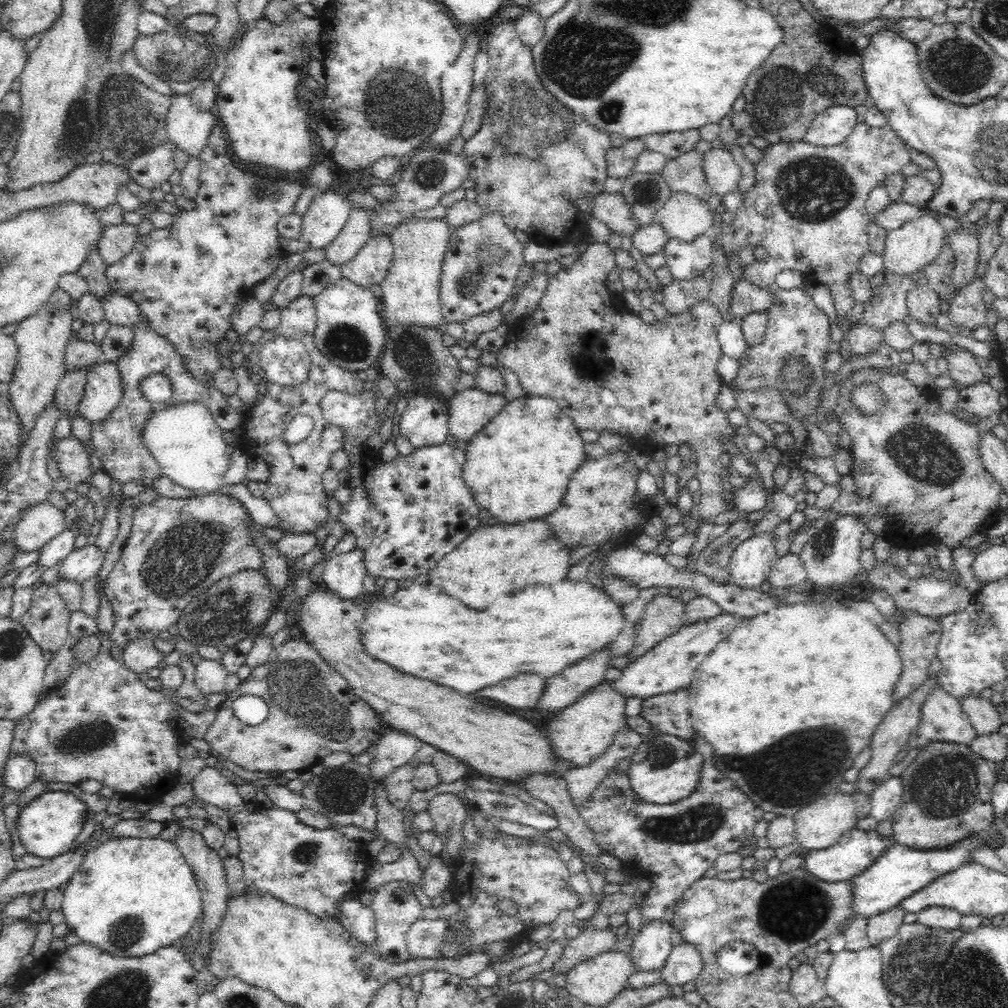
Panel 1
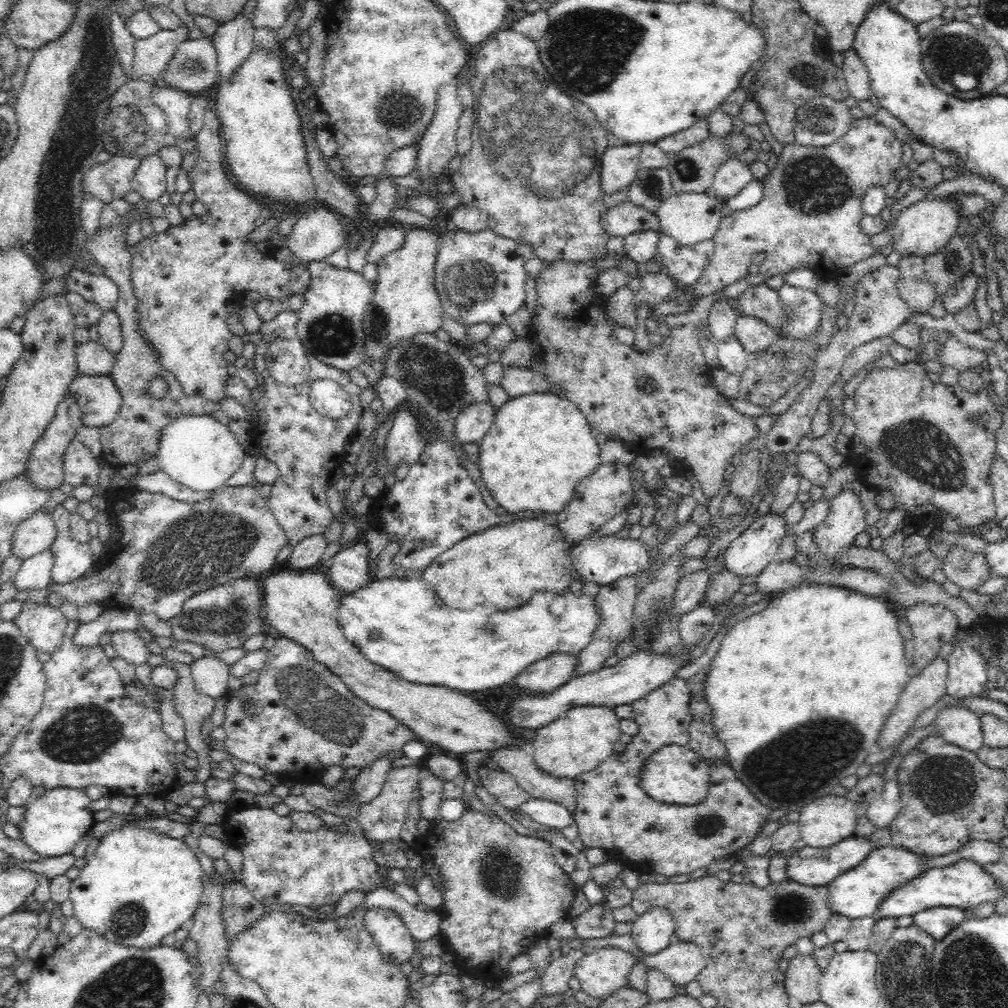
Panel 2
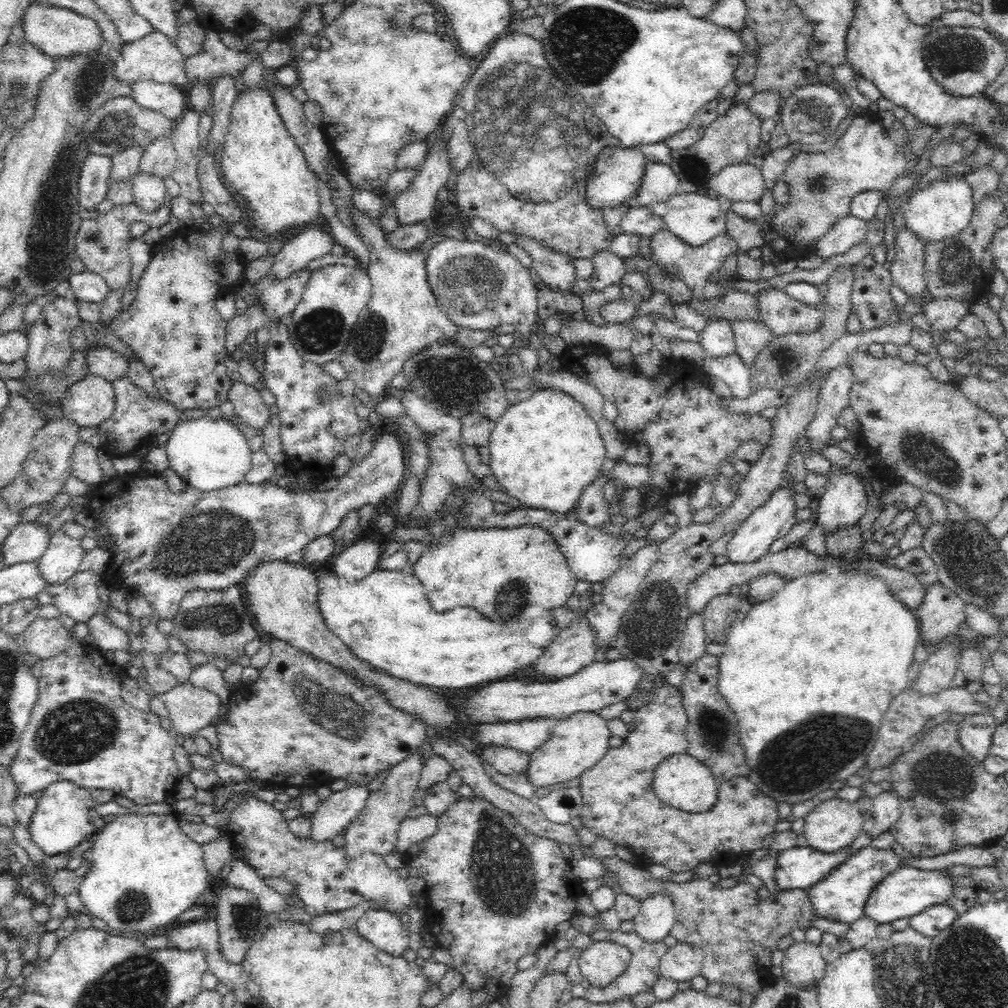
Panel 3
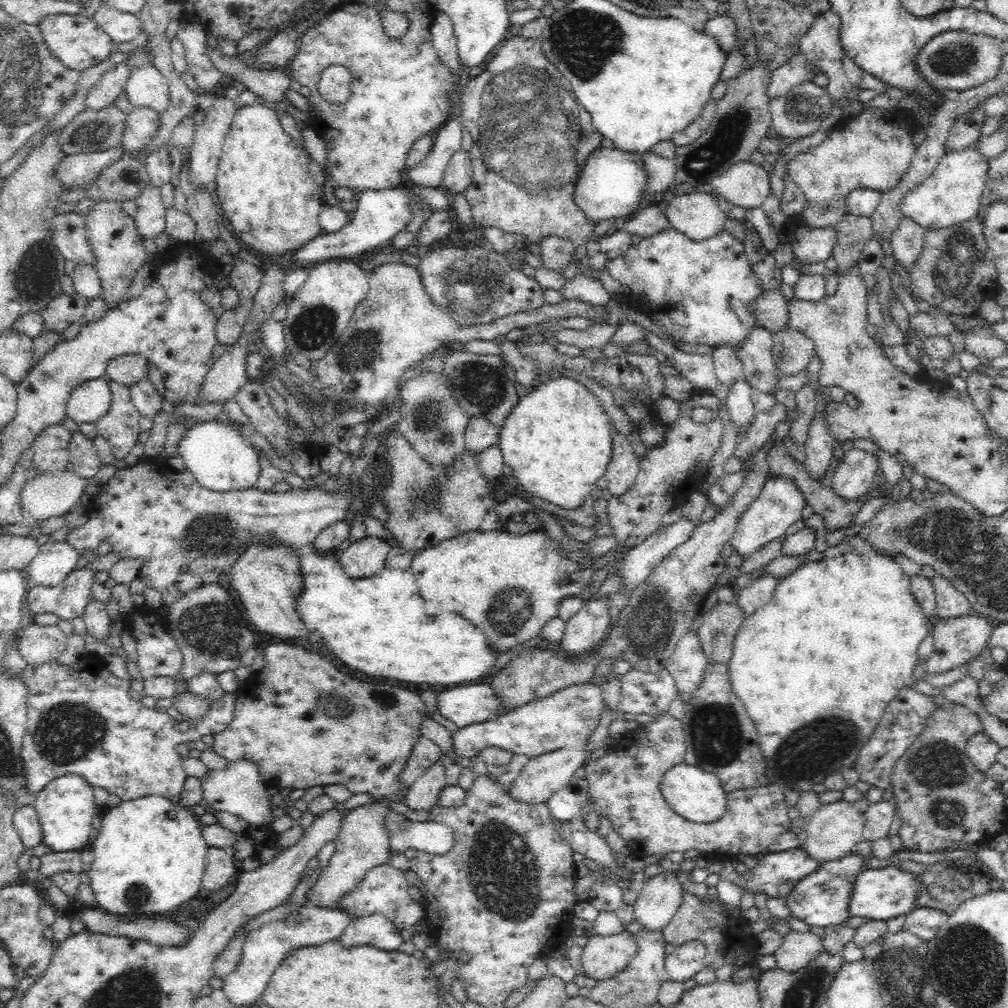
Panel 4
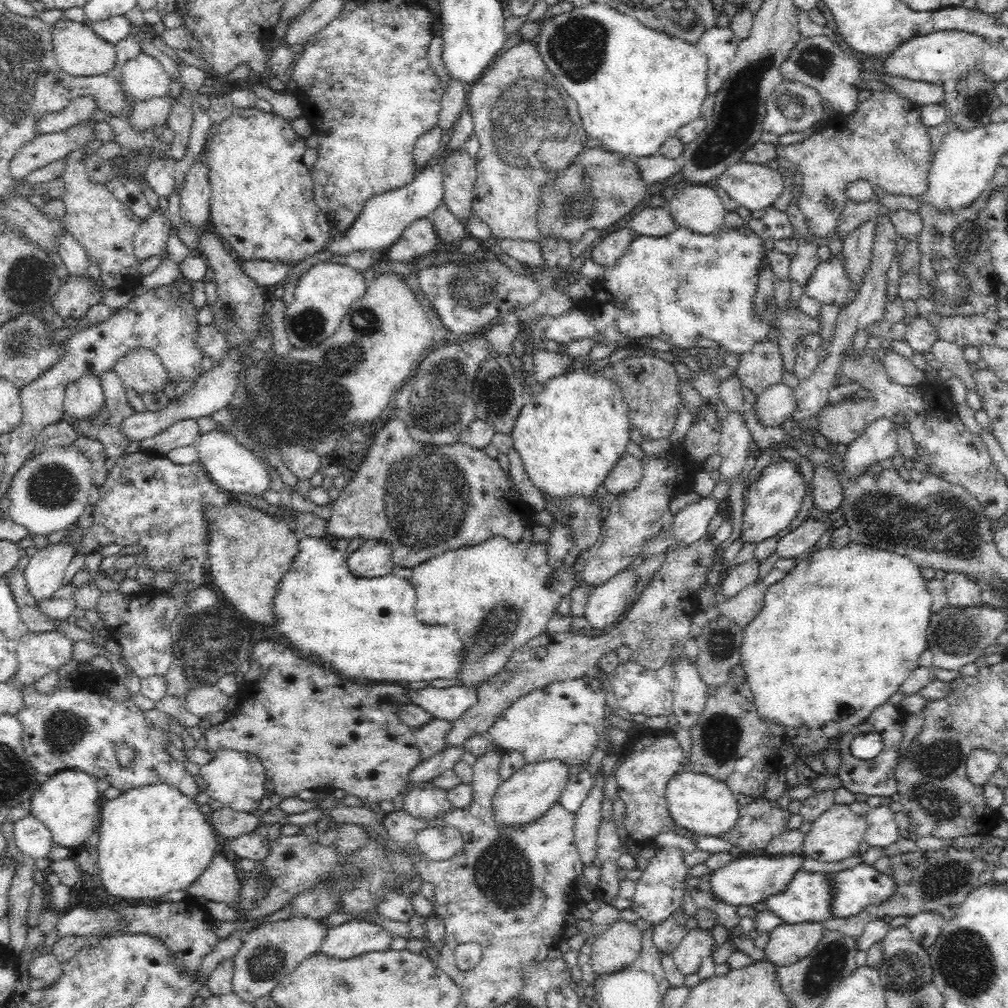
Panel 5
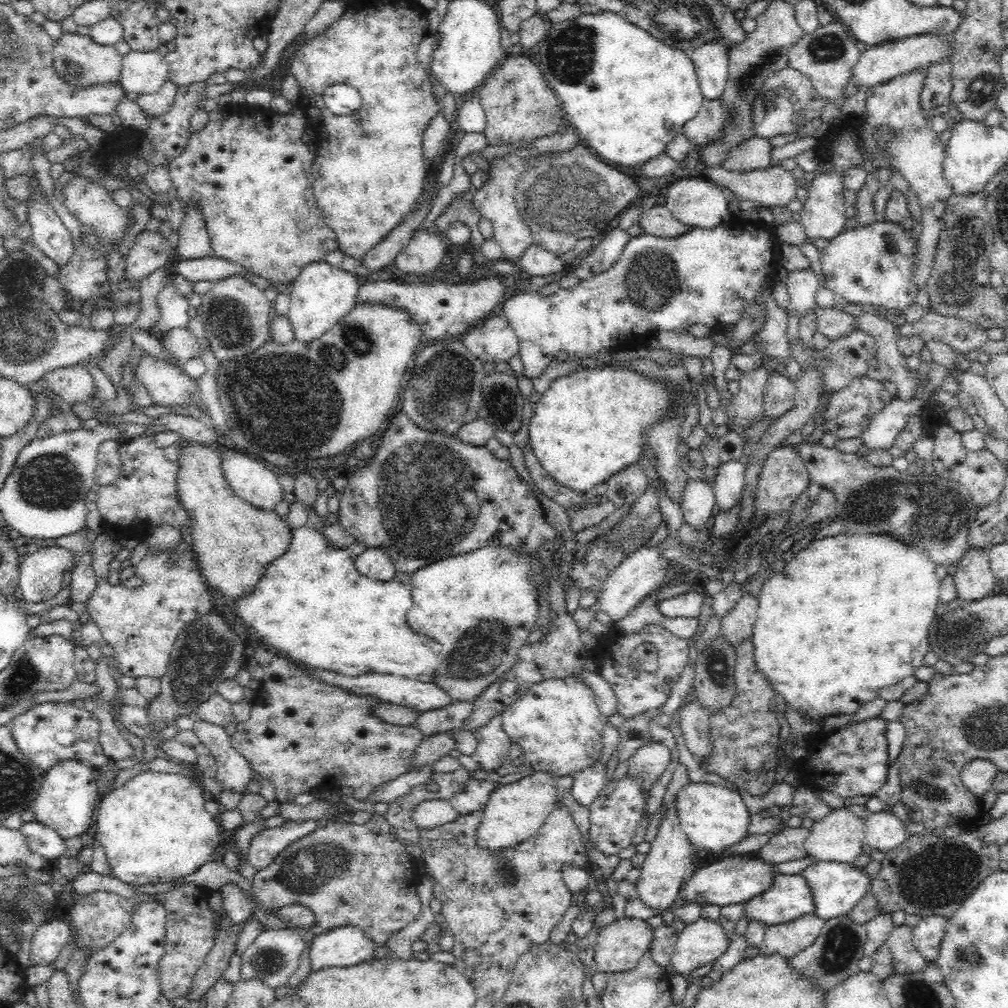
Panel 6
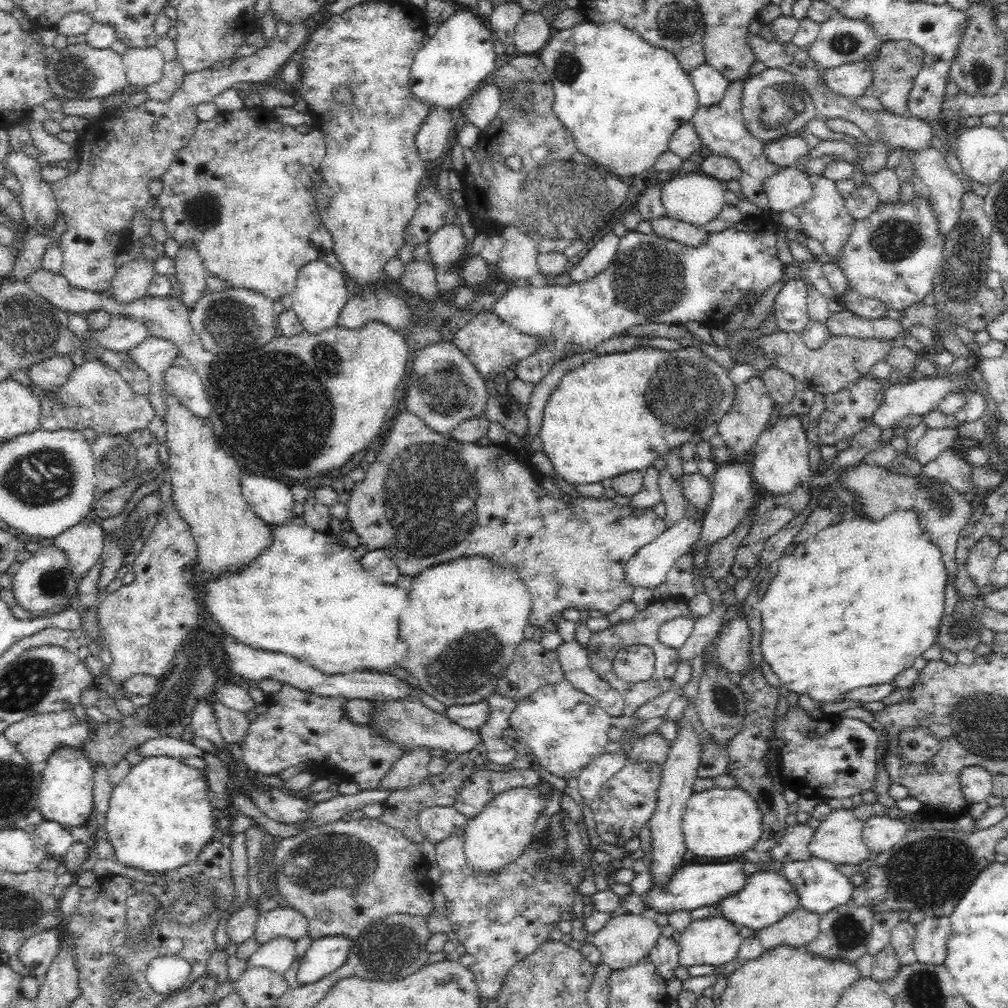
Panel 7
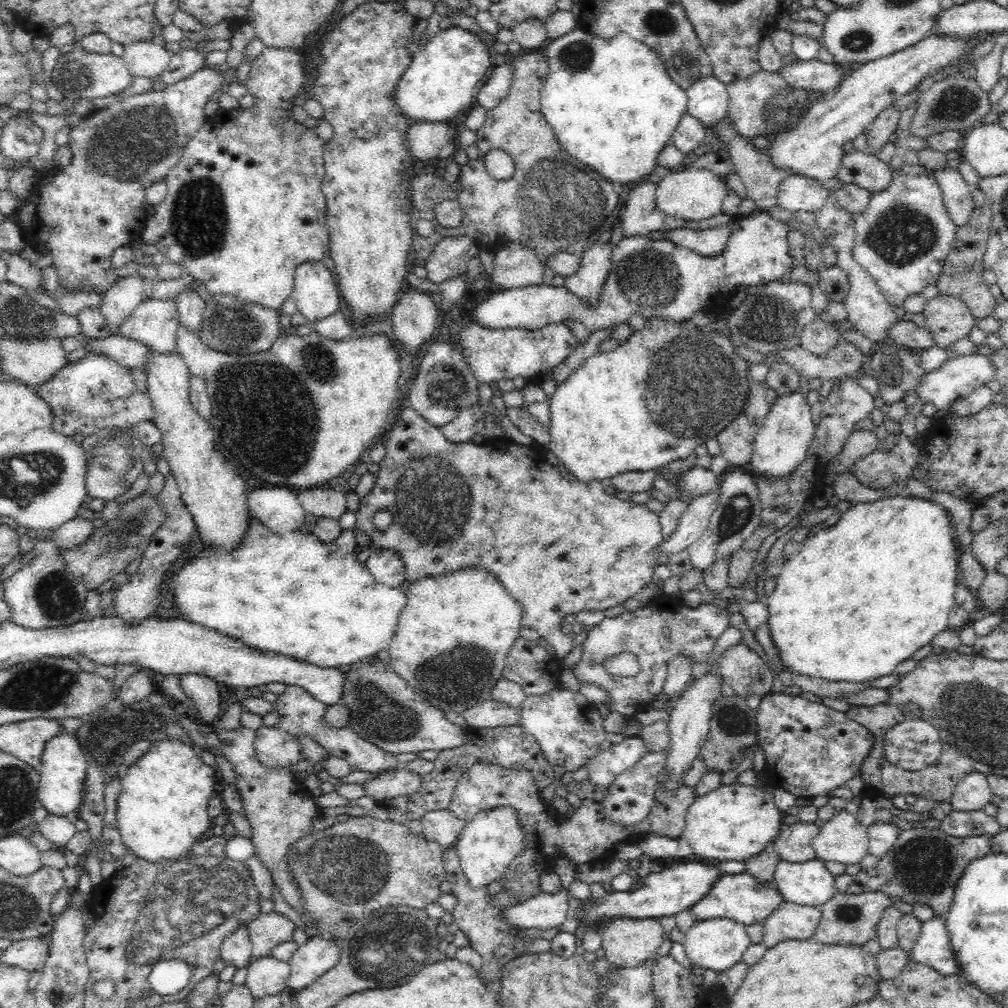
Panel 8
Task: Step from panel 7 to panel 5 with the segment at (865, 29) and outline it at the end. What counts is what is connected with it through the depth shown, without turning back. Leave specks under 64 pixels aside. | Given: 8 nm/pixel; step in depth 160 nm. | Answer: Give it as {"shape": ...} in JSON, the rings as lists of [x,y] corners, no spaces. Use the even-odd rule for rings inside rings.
{"shape":[[[825,35],[813,37],[801,37],[792,47],[788,58],[779,68],[783,82],[800,82],[806,86],[815,88],[822,99],[829,102],[833,114],[851,115],[856,112],[859,88],[856,82],[861,72],[856,61],[852,59],[852,53],[842,43],[832,43]]]}

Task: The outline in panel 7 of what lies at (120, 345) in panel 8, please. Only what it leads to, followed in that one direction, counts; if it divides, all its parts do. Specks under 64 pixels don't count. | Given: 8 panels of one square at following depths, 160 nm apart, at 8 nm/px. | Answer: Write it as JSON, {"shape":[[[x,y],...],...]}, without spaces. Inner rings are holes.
{"shape":[[[148,337],[144,342],[130,350],[126,350],[130,359],[149,374],[150,394],[147,398],[154,408],[154,418],[148,424],[148,430],[158,444],[165,443],[167,409],[163,397],[163,376],[166,369],[172,365],[174,358],[180,356],[180,349],[172,342],[159,337]]]}

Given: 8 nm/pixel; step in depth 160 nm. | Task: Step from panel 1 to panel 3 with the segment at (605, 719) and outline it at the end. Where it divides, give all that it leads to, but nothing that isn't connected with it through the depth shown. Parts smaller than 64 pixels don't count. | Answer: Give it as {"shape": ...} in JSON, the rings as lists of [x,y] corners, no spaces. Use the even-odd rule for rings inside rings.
{"shape":[[[576,712],[562,720],[553,728],[550,738],[529,755],[528,770],[526,770],[528,782],[536,788],[542,788],[578,778],[586,770],[596,766],[611,748],[609,744],[611,731],[608,727],[608,722],[596,712]]]}

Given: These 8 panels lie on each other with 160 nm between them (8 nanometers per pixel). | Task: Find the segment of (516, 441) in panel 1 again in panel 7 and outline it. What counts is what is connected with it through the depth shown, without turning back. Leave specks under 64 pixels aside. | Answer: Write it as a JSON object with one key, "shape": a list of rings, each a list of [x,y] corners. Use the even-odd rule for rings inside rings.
{"shape":[[[687,335],[678,339],[683,347],[677,351],[665,351],[664,349],[656,349],[651,347],[636,347],[631,351],[624,351],[622,353],[612,353],[606,355],[599,355],[592,358],[590,362],[584,362],[582,366],[578,366],[574,370],[568,372],[562,377],[558,383],[556,390],[552,392],[546,406],[539,430],[539,437],[542,441],[542,448],[544,454],[550,459],[552,468],[558,473],[564,481],[570,484],[594,484],[594,482],[601,482],[606,479],[633,471],[646,471],[652,465],[656,458],[662,459],[669,450],[673,448],[680,448],[684,443],[690,440],[692,434],[706,430],[706,426],[718,424],[719,420],[728,412],[735,397],[736,386],[728,377],[728,369],[722,368],[719,364],[713,362],[698,350],[698,346],[702,344],[699,336]]]}

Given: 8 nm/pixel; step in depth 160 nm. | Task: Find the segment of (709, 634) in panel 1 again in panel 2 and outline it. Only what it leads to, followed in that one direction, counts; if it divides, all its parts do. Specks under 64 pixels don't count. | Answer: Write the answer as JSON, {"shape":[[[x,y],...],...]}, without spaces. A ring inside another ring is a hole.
{"shape":[[[684,648],[684,653],[680,655],[668,655],[656,654],[650,651],[636,651],[630,656],[620,659],[618,663],[611,668],[602,668],[600,671],[594,673],[583,674],[580,677],[573,677],[570,681],[567,681],[563,686],[560,686],[554,692],[548,695],[532,695],[532,692],[521,691],[519,696],[510,704],[508,704],[506,721],[512,722],[514,726],[518,728],[528,728],[531,730],[539,729],[540,727],[552,724],[556,718],[560,718],[568,710],[580,706],[607,706],[607,708],[616,708],[619,705],[628,705],[634,703],[636,700],[647,696],[649,692],[656,691],[661,688],[664,684],[671,682],[676,678],[676,673],[688,662],[688,652]]]}

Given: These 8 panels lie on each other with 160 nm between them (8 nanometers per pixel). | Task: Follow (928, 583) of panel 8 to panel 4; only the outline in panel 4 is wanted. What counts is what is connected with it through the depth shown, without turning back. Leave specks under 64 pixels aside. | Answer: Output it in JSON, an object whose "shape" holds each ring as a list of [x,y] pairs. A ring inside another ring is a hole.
{"shape":[[[874,551],[865,553],[845,553],[833,558],[824,558],[819,561],[806,562],[779,581],[772,598],[760,608],[756,609],[740,625],[733,636],[732,656],[729,658],[728,673],[734,695],[742,701],[748,717],[756,725],[758,733],[758,747],[762,753],[762,759],[766,763],[765,777],[768,785],[776,784],[784,790],[796,790],[796,792],[810,792],[814,784],[822,784],[824,778],[854,766],[864,744],[872,737],[876,726],[888,707],[888,704],[896,698],[897,694],[907,688],[912,673],[918,662],[918,645],[930,632],[932,623],[921,611],[917,600],[910,594],[910,579],[904,574],[902,568],[894,558],[879,555]]]}

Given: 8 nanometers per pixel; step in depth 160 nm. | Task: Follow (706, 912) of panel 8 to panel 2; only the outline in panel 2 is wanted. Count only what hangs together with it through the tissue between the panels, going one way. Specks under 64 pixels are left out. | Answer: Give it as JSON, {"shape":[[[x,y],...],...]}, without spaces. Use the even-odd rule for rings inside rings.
{"shape":[[[886,845],[880,848],[873,848],[872,852],[852,870],[840,874],[828,883],[828,905],[832,912],[848,916],[851,919],[864,917],[875,917],[877,915],[880,902],[890,896],[900,884],[910,882],[912,878],[918,878],[929,868],[922,865],[920,856],[908,851],[904,847]]]}

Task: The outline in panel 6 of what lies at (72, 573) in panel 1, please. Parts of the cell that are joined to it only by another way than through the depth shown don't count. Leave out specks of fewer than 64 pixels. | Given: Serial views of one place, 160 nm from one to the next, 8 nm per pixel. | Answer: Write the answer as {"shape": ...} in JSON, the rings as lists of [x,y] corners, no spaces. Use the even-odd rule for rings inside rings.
{"shape":[[[54,545],[52,547],[39,548],[36,552],[26,554],[24,562],[19,564],[18,586],[22,590],[26,602],[46,602],[54,598],[65,585],[64,576],[74,563],[72,551]]]}

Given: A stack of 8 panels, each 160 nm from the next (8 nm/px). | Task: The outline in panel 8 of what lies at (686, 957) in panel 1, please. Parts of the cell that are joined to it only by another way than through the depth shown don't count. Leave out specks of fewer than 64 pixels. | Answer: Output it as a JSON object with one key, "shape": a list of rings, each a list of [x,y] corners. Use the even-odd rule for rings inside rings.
{"shape":[[[725,918],[695,921],[684,933],[682,942],[690,962],[716,972],[728,970],[734,964],[741,962],[750,943],[745,925]]]}

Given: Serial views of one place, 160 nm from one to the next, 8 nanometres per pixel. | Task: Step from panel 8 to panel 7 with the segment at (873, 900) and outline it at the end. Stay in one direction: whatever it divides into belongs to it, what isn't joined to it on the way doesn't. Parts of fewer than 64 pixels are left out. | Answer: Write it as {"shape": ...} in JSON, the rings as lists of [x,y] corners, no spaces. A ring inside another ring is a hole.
{"shape":[[[852,900],[821,916],[818,936],[807,944],[808,951],[826,961],[856,963],[867,952],[874,912],[858,906]]]}

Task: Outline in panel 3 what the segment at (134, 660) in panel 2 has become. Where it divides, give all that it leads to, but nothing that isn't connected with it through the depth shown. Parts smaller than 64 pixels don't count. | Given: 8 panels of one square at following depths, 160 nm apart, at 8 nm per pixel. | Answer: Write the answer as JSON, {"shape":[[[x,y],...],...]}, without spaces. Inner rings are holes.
{"shape":[[[100,611],[86,620],[88,623],[88,634],[94,637],[94,645],[102,652],[108,650],[129,652],[130,640],[126,629],[121,629],[107,615]]]}

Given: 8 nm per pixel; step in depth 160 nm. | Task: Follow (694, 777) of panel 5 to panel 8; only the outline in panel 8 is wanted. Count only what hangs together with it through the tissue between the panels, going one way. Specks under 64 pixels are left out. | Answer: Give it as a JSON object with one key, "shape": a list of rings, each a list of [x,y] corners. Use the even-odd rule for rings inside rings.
{"shape":[[[738,782],[722,783],[716,790],[699,796],[689,806],[681,836],[701,859],[746,862],[751,856],[762,852],[768,841],[778,836],[783,828],[784,817],[771,793]]]}

